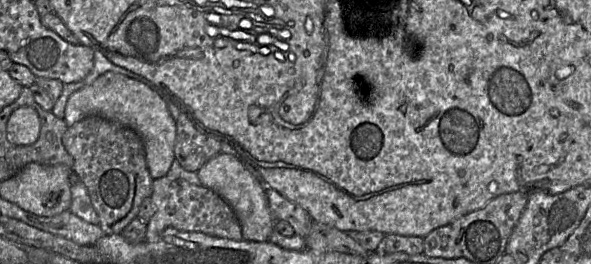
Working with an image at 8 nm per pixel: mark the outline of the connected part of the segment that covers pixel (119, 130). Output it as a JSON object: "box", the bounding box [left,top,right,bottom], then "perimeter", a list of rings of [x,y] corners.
{"box":[62,115,154,234],"perimeter":[[[91,115],[68,127],[62,143],[74,160],[72,171],[86,186],[91,203],[99,217],[99,226],[105,234],[121,234],[137,217],[142,201],[152,193],[154,179],[147,167],[142,139],[129,127],[98,115]]]}

